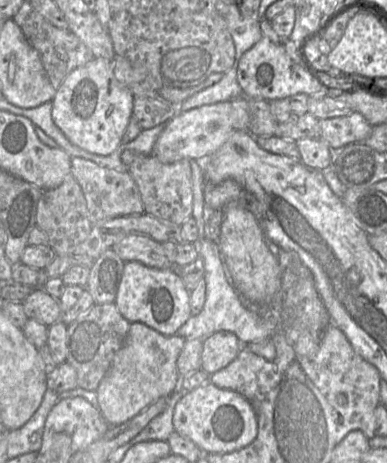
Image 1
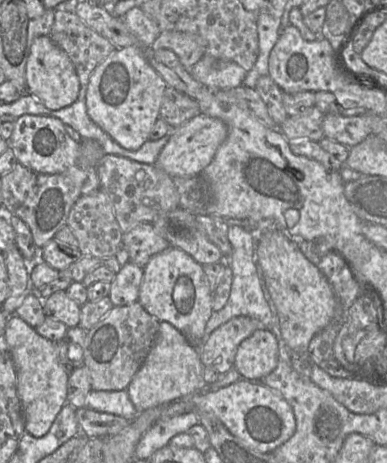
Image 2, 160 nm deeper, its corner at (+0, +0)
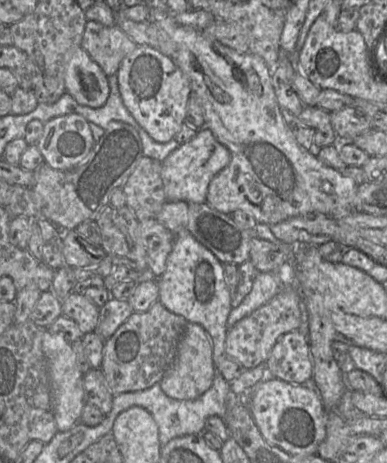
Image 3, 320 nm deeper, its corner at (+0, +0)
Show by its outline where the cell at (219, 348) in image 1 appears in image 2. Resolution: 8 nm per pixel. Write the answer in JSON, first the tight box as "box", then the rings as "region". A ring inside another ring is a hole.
{"box":[234,329,283,381],"region":[[[269,329],[256,330],[239,345],[234,369],[244,379],[260,381],[276,368],[283,347]]]}

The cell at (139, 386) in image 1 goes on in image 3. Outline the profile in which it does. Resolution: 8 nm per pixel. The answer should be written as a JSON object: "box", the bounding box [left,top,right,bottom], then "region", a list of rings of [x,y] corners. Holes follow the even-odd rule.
{"box":[159,323,216,400],"region":[[[188,323],[178,344],[173,364],[159,382],[163,392],[177,400],[193,400],[205,393],[212,385],[216,368],[213,348],[208,333],[195,323]]]}

